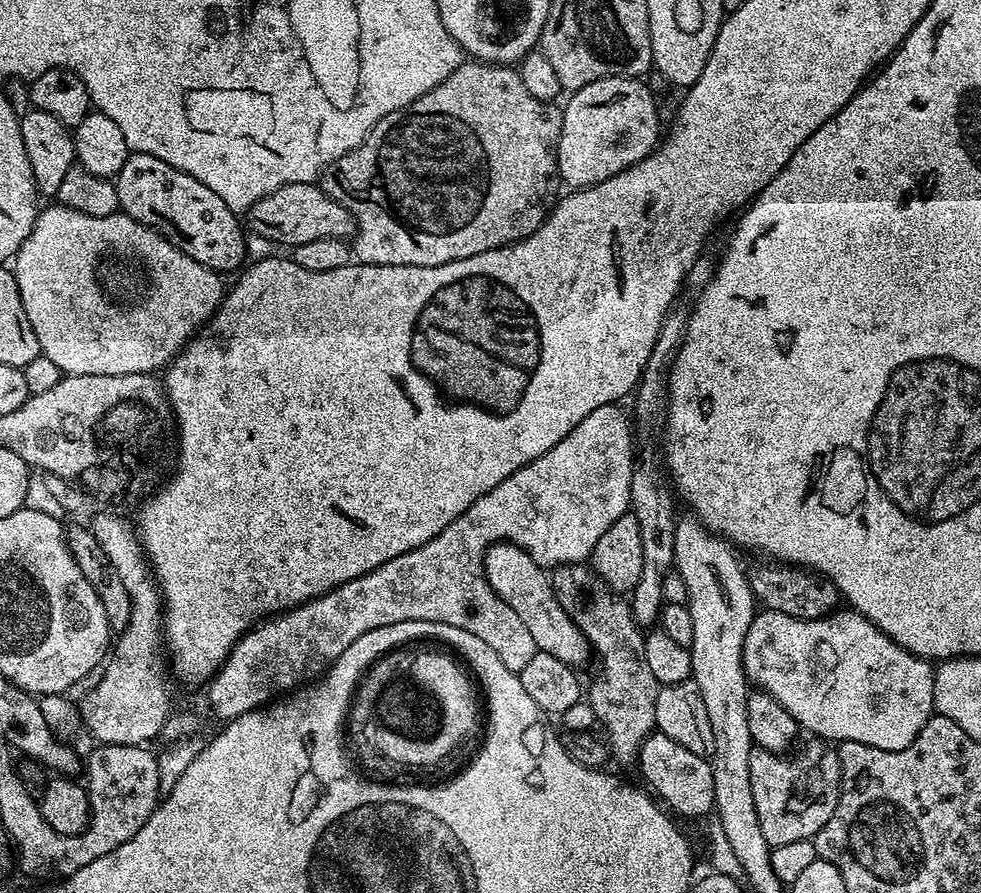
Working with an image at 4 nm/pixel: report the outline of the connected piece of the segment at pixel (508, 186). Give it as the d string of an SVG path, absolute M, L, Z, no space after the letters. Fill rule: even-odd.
M469 59L467 62L461 62L458 70L450 74L450 78L435 84L434 90L423 92L422 98L410 102L410 106L394 114L386 114L386 118L382 118L372 127L370 134L354 151L325 166L318 181L320 189L330 198L334 198L334 202L342 205L356 220L356 231L350 244L355 259L362 264L378 266L442 266L446 262L474 258L474 254L482 254L486 250L517 244L518 241L534 235L544 224L549 212L556 207L562 192L556 153L562 134L562 112L556 107L555 103L539 100L534 98L534 94L529 94L515 67Z

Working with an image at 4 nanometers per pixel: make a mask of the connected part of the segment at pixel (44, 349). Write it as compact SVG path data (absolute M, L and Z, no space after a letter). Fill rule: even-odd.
M55 206L39 213L36 225L26 238L19 252L14 257L14 271L18 290L22 294L22 306L26 310L26 318L30 318L30 326L34 326L34 334L38 334L40 351L59 366L61 373L69 376L78 374L149 374L159 373L167 369L172 359L187 346L189 340L207 324L210 317L224 300L226 284L223 284L221 273L211 272L206 266L194 262L179 248L174 246L160 232L142 222L134 222L134 218L125 216L123 212L115 212L106 218L94 218L90 214L82 214L73 208Z

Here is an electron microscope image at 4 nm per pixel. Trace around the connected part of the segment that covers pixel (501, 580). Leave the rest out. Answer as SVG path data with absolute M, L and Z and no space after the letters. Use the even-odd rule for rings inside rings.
M511 542L492 544L484 554L484 577L488 579L494 594L498 594L498 598L502 598L502 602L506 602L506 606L510 606L518 618L522 618L538 652L549 652L554 654L554 658L573 666L587 662L590 657L588 640L582 630L578 630L570 614L562 610L552 589L549 573L538 562L534 562L534 558L530 558L525 548L519 548Z

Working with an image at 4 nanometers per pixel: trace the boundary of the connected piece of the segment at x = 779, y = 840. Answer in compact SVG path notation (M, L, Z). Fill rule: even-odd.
M819 738L809 741L801 752L781 754L753 747L750 754L754 810L758 810L758 823L769 846L813 839L818 830L830 822L830 814L834 814L834 806L838 806L840 763L836 749Z

